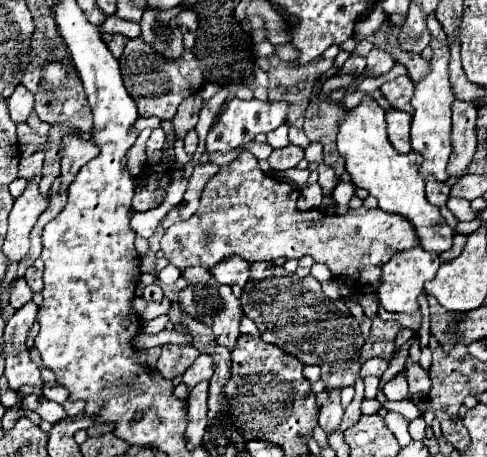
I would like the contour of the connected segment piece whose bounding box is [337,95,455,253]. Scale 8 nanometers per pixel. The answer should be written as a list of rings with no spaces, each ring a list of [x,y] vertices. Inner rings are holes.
[[[365,95],[357,107],[347,109],[345,119],[341,119],[339,123],[337,149],[345,161],[345,171],[351,175],[351,181],[357,187],[367,189],[369,195],[373,195],[379,201],[379,209],[407,217],[417,229],[421,247],[433,253],[451,249],[455,231],[441,217],[439,209],[433,207],[425,197],[425,183],[419,173],[421,155],[417,155],[417,151],[411,151],[409,155],[399,155],[393,149],[393,145],[387,139],[385,111],[373,97]]]

